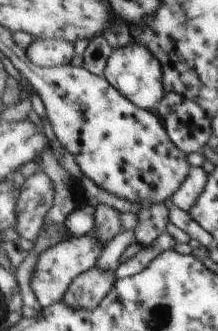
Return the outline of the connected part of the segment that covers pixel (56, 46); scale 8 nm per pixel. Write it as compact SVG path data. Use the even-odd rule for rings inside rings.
M37 38L28 53L33 63L41 67L55 68L73 63L77 49L72 41Z

